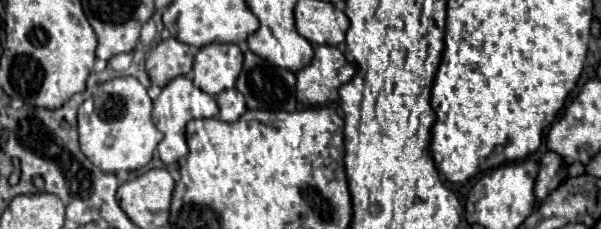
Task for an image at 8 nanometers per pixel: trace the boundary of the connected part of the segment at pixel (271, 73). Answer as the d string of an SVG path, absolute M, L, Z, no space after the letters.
M244 50L244 68L236 88L246 96L248 108L258 110L296 110L296 76L268 60Z

